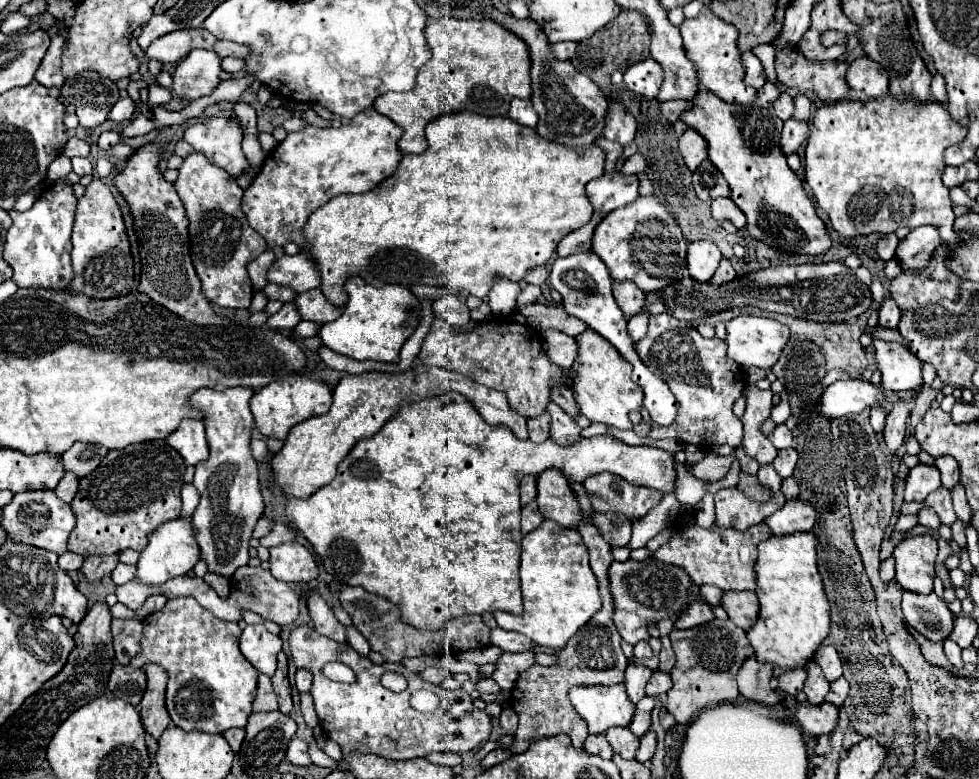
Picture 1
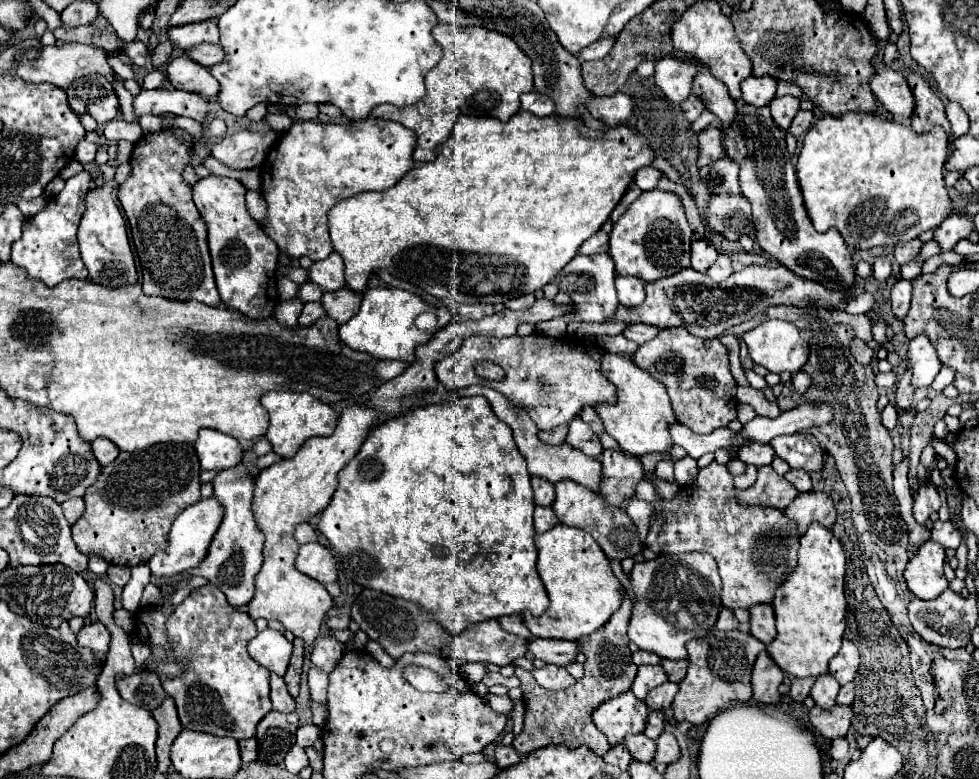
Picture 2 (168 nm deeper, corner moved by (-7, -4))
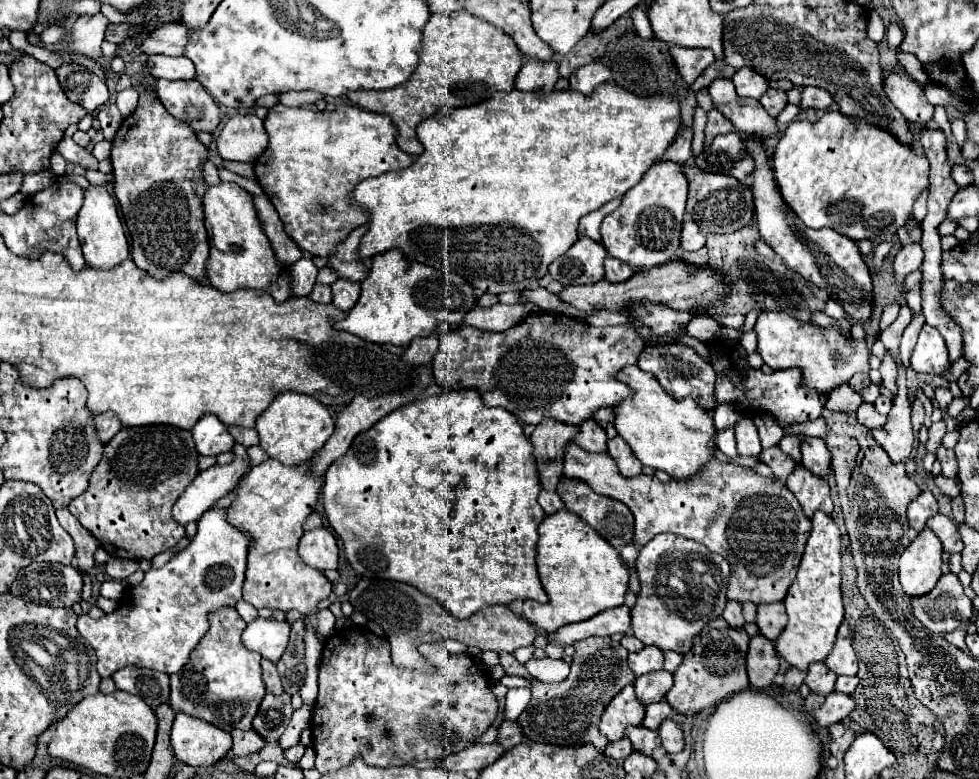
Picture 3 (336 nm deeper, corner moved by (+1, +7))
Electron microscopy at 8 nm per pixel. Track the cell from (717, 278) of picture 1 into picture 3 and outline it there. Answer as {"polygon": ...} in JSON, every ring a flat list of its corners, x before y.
{"polygon":[[702,247,702,249,700,249,700,251,696,251,696,253,678,251,678,253,676,253,676,259,686,261,688,265,696,265,696,267,700,267,700,265,704,265,704,263,708,261,708,249,706,249,706,247]]}

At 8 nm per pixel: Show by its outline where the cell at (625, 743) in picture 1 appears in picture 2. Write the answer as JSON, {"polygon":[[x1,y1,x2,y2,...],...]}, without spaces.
{"polygon":[[632,734,624,738,624,744,628,746,630,754,634,760,640,762,652,762,654,752,656,752,656,742,652,742,650,738,646,738,644,734]]}

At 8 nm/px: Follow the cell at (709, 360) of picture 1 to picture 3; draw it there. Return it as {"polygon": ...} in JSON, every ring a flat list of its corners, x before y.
{"polygon":[[680,343,664,347,646,347,638,359,638,367,646,373,652,373,664,387,664,391,674,399,692,397,706,411,714,409,714,369,692,347]]}

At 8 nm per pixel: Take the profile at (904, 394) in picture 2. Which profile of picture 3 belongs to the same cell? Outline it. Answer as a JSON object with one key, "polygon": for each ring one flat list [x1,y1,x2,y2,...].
{"polygon":[[914,315,910,325,904,329,904,335,902,335,902,343,900,343,900,359,904,363,904,367,910,367,910,355,914,351,914,345,916,345,916,339,918,339,918,333,924,325,924,315]]}

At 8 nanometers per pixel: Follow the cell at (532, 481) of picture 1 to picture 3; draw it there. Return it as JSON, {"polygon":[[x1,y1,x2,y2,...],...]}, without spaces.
{"polygon":[[544,419,536,425,530,441,534,445,534,455,538,461,540,483,544,489,554,491,558,481,564,477,564,449,566,443,574,439,578,427,564,425,554,419]]}

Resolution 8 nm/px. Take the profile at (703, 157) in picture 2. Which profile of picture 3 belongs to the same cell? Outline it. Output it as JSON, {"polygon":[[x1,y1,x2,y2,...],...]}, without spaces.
{"polygon":[[712,109,708,111,708,123,706,123,706,145,710,145,714,141,716,135,724,135,724,133,730,133,734,131,734,125,718,111,718,109]]}

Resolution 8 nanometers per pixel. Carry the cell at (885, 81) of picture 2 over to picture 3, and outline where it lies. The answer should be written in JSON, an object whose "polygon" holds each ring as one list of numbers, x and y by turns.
{"polygon":[[890,73,884,79,884,89,888,99,896,105,896,109,912,123,926,125,934,117,934,105,926,101,922,85,918,85,912,77,904,77,898,73]]}

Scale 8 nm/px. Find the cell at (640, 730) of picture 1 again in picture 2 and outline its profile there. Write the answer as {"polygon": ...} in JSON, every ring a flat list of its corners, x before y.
{"polygon":[[652,710,650,716,648,716,648,726,644,730,644,734,650,738,650,740,656,740,664,730,664,712,660,710]]}

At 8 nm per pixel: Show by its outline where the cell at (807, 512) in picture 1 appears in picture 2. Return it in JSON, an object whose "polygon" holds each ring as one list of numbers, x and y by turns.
{"polygon":[[804,492,800,494,784,514,796,524,800,532,808,528,810,522,818,522,824,528,830,528,836,520,836,508,824,492]]}

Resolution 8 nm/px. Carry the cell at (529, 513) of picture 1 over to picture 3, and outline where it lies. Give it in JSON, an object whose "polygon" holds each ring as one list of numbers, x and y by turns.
{"polygon":[[542,489,542,491,540,491,540,497,538,497,538,503,540,503,540,507,546,511,546,515,564,509,564,503,560,501,560,495,558,495,556,491,546,491,546,489]]}

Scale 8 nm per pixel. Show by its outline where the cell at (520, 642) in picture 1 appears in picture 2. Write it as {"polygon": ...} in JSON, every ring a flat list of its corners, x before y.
{"polygon":[[534,638,534,640,528,642,528,650,534,654,534,658,544,660,546,664,566,666,568,662,574,660,574,654,578,652,578,644,576,642,568,642,568,640]]}

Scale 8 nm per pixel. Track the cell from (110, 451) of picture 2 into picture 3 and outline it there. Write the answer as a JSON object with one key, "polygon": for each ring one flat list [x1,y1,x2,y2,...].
{"polygon":[[100,413,94,417,96,421,96,429,98,429,98,437,100,441,108,443,120,429,122,429,122,423,120,419,116,417,116,413]]}

